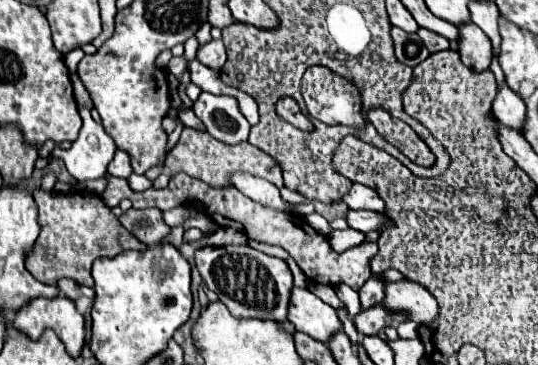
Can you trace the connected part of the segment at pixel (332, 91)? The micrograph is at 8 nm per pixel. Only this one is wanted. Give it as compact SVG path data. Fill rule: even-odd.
M311 66L305 70L303 74L303 80L301 80L301 94L303 94L303 100L305 100L305 106L307 106L307 112L317 118L319 122L325 122L325 124L345 124L345 126L365 126L365 116L363 116L363 110L361 110L361 96L359 96L359 90L339 78L335 72L331 72L329 68L325 66Z

